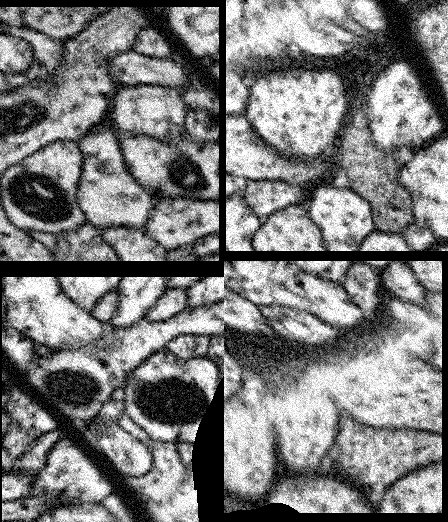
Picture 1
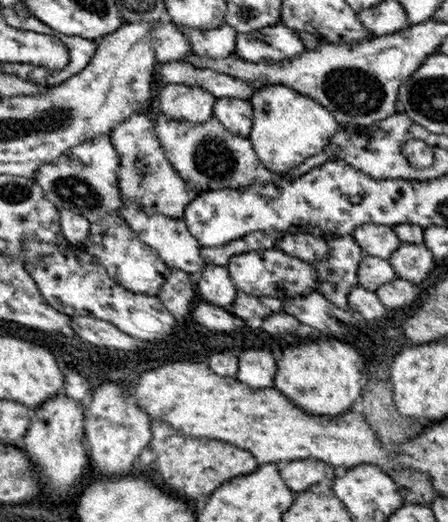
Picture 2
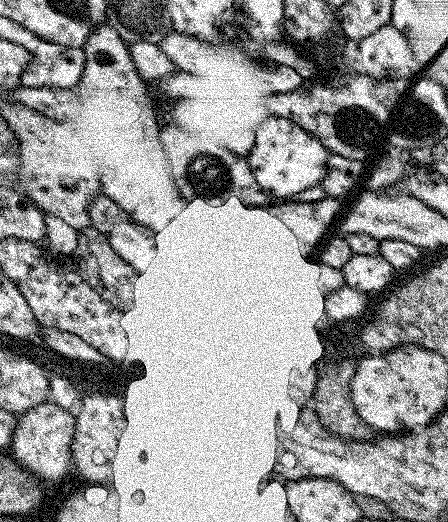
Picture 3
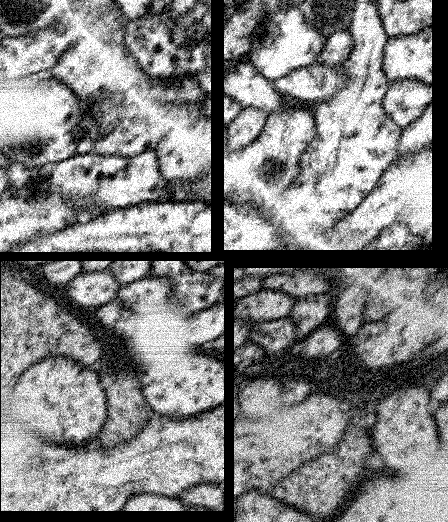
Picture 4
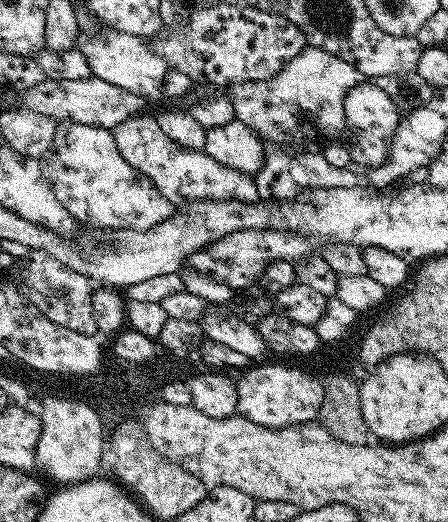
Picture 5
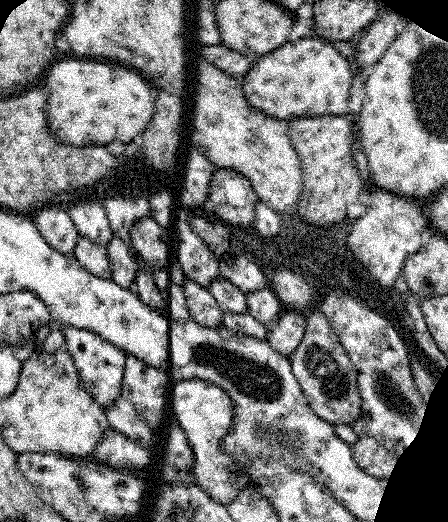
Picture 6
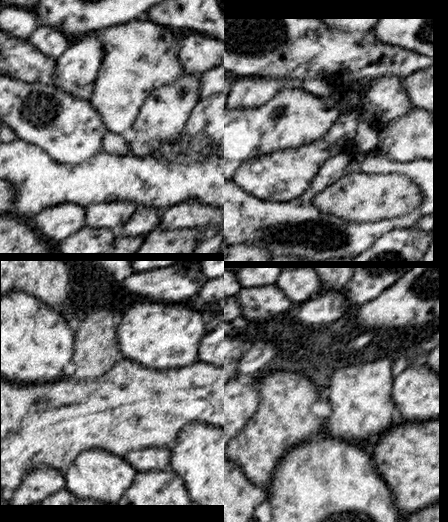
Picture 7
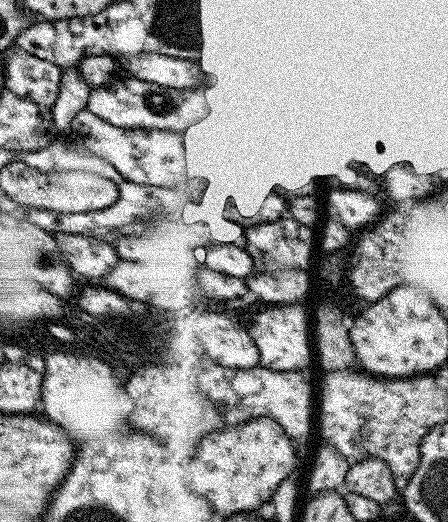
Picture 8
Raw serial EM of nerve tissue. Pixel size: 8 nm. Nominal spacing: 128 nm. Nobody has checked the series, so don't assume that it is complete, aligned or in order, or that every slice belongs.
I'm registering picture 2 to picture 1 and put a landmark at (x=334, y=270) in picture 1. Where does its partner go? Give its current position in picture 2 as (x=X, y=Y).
(x=159, y=283)

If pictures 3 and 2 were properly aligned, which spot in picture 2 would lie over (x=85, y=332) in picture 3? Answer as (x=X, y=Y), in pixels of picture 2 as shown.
(x=88, y=310)

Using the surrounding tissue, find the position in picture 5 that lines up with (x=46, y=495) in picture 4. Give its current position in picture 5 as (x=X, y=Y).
(x=430, y=502)

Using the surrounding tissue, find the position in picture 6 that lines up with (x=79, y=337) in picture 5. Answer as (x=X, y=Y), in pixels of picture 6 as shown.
(x=320, y=311)

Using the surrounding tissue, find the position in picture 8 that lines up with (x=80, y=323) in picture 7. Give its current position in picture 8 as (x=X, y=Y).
(x=344, y=328)

